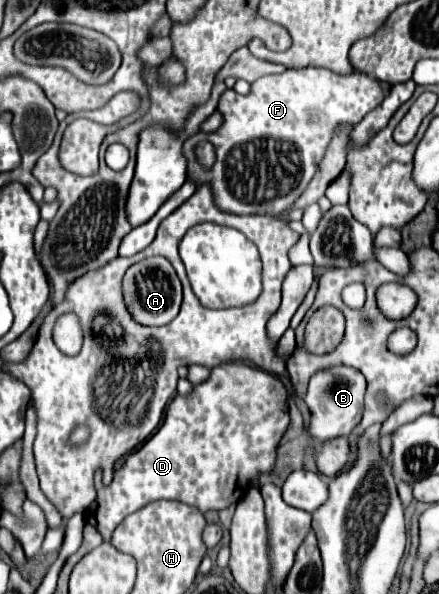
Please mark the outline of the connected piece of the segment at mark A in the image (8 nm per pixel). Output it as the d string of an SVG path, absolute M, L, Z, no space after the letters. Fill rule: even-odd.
M152 256L128 268L124 276L124 298L134 320L148 326L164 326L172 322L180 310L182 286L172 264L164 256Z

